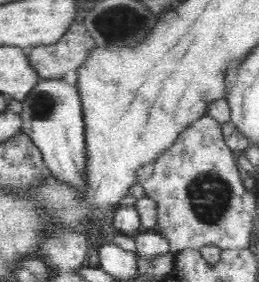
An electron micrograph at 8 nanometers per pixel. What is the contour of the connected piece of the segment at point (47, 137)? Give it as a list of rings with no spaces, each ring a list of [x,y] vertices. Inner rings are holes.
[[[63,78],[40,79],[22,101],[22,132],[31,137],[42,153],[51,176],[83,192],[87,186],[87,146],[84,144],[83,113],[79,91]]]

